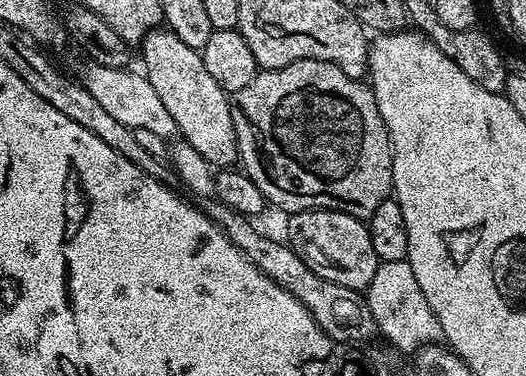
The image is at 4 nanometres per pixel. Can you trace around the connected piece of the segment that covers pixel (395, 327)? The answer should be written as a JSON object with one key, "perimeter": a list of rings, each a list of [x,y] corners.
{"perimeter":[[[406,259],[401,261],[380,262],[373,281],[369,281],[365,292],[367,308],[375,322],[378,334],[391,342],[390,346],[400,353],[418,353],[423,347],[438,344],[443,339],[443,330],[417,285],[417,276]]]}

